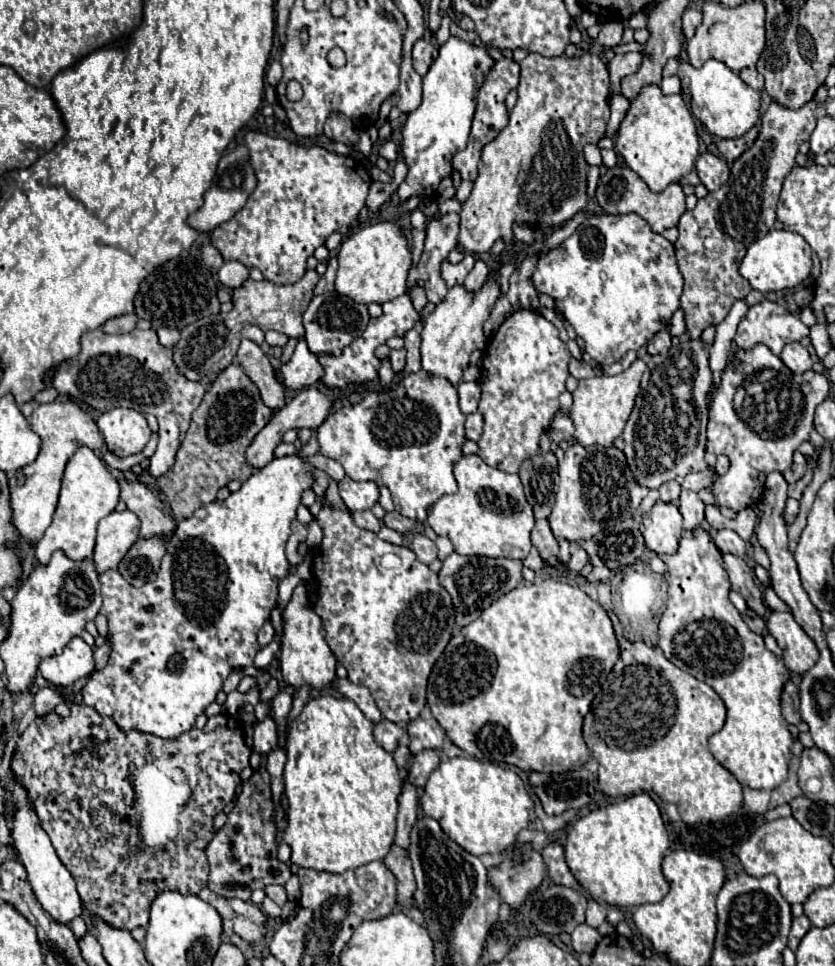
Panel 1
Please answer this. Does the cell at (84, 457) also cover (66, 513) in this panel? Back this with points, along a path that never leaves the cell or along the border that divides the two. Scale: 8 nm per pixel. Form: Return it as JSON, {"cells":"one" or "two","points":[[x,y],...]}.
{"cells":"one","points":[[82,486],[66,511]]}

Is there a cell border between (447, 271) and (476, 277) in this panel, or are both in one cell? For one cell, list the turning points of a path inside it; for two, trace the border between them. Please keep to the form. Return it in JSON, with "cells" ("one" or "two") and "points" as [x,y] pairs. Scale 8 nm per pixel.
{"cells":"two","points":[[463,285],[465,278],[467,277],[467,274],[469,274],[469,272],[473,269],[473,266],[475,265],[476,256]]}

